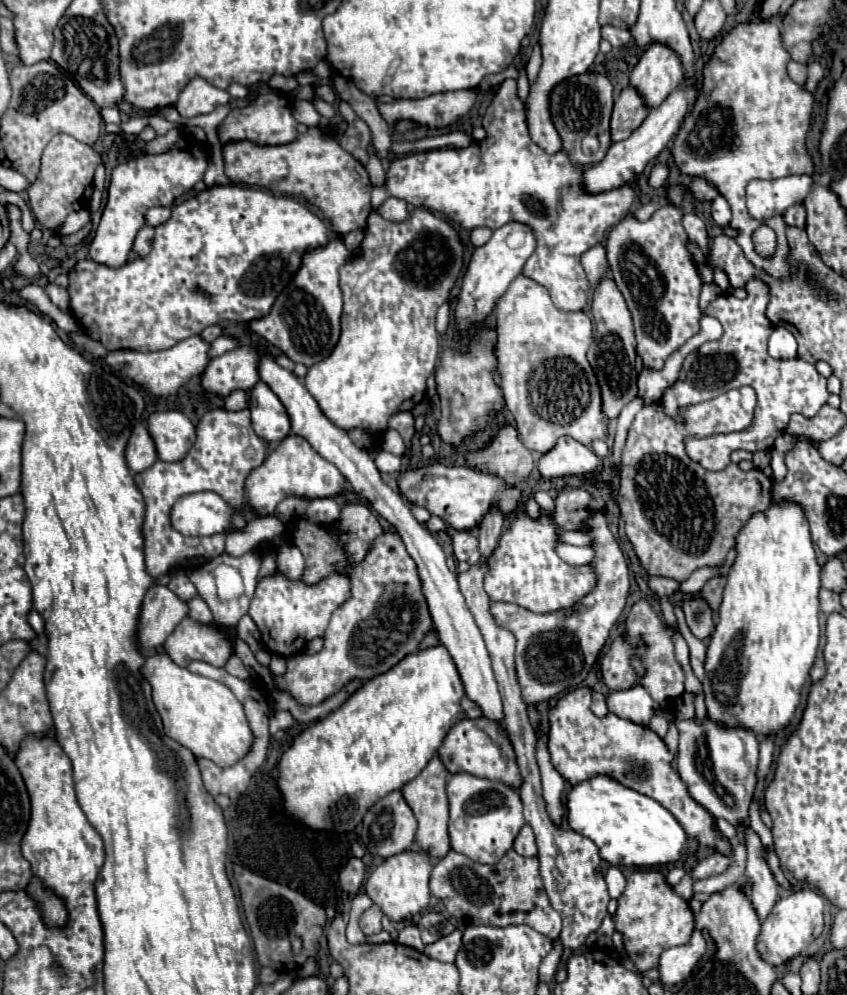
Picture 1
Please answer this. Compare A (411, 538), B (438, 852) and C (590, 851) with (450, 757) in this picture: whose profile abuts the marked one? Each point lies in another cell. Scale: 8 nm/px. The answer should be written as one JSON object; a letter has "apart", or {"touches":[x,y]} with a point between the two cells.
{"A":{"touches":[491,719]},"B":{"touches":[442,762]},"C":{"touches":[514,754]}}

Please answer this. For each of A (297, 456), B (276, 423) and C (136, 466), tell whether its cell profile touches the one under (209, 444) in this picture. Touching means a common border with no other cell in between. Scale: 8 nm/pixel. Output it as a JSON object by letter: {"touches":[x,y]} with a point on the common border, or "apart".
{"A":{"touches":[249,474]},"B":{"touches":[253,428]},"C":{"touches":[146,468]}}

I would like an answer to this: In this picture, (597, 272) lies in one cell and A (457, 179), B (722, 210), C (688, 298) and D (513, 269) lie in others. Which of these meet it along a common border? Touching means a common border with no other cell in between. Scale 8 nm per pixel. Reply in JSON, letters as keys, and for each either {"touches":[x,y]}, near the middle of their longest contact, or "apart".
{"A":{"touches":[582,265]},"B":"apart","C":{"touches":[606,255]},"D":"apart"}

